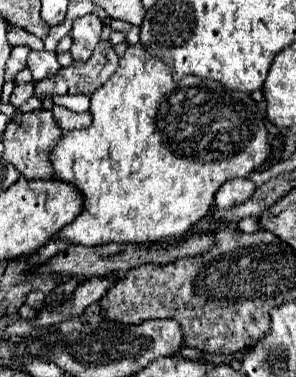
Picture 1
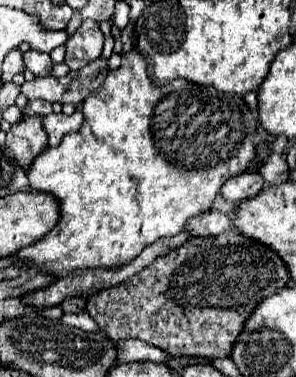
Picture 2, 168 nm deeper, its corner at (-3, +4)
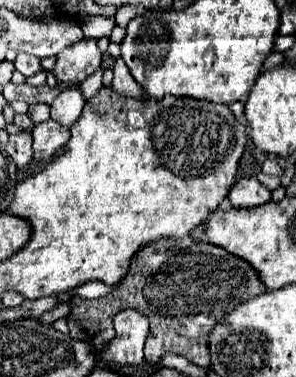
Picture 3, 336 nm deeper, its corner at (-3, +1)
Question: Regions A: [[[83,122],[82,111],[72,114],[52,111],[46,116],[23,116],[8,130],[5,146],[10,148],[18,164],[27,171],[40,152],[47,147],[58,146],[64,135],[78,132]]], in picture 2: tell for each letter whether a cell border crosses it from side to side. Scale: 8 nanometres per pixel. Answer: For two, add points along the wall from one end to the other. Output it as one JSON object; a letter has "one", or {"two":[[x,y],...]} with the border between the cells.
{"A":{"two":[[43,116],[41,122],[46,132],[47,144],[49,146]]}}

